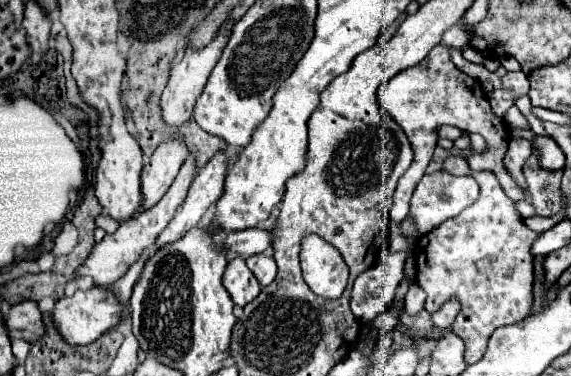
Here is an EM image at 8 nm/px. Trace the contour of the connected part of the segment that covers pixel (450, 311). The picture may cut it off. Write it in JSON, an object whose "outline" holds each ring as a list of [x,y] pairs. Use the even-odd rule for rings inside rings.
{"outline":[[[450,300],[450,304],[444,304],[440,310],[436,310],[432,314],[432,324],[440,330],[446,330],[452,322],[454,322],[454,316],[458,312],[458,302],[456,300]]]}

